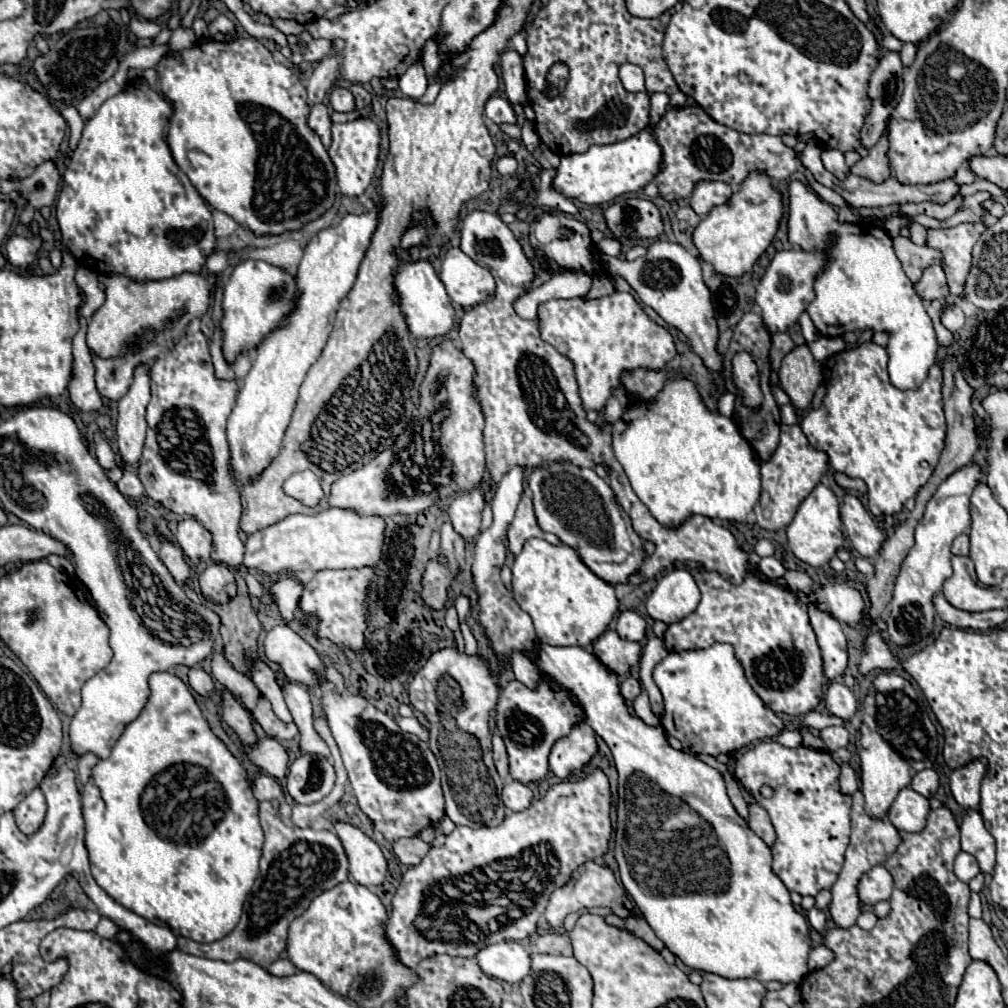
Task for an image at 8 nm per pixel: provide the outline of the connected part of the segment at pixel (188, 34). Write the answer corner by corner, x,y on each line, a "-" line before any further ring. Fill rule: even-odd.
178,27
172,33
172,39
168,41
168,45
170,45
172,51
182,51
182,49
192,47
194,41
196,41
196,35
194,35
194,29
192,27

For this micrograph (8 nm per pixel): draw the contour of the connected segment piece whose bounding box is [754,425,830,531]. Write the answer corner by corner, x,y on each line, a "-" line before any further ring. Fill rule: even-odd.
782,425
780,427
780,443
778,443
776,451
768,457
768,461
758,459
758,455
754,455
754,457
760,465
760,479
762,479
762,497
754,507
756,523
768,531
784,529
794,519
798,505
820,483
822,475
828,473
828,469
830,469
828,455
824,451
810,447
800,425

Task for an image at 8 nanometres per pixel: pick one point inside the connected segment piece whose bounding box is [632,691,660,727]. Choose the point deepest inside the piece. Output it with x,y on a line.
641,705

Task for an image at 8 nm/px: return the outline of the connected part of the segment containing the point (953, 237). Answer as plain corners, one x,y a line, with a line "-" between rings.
962,223
950,229
928,229
926,245
942,253
942,269
946,273
948,291
962,297
966,275
972,267
972,247
986,231
984,223

